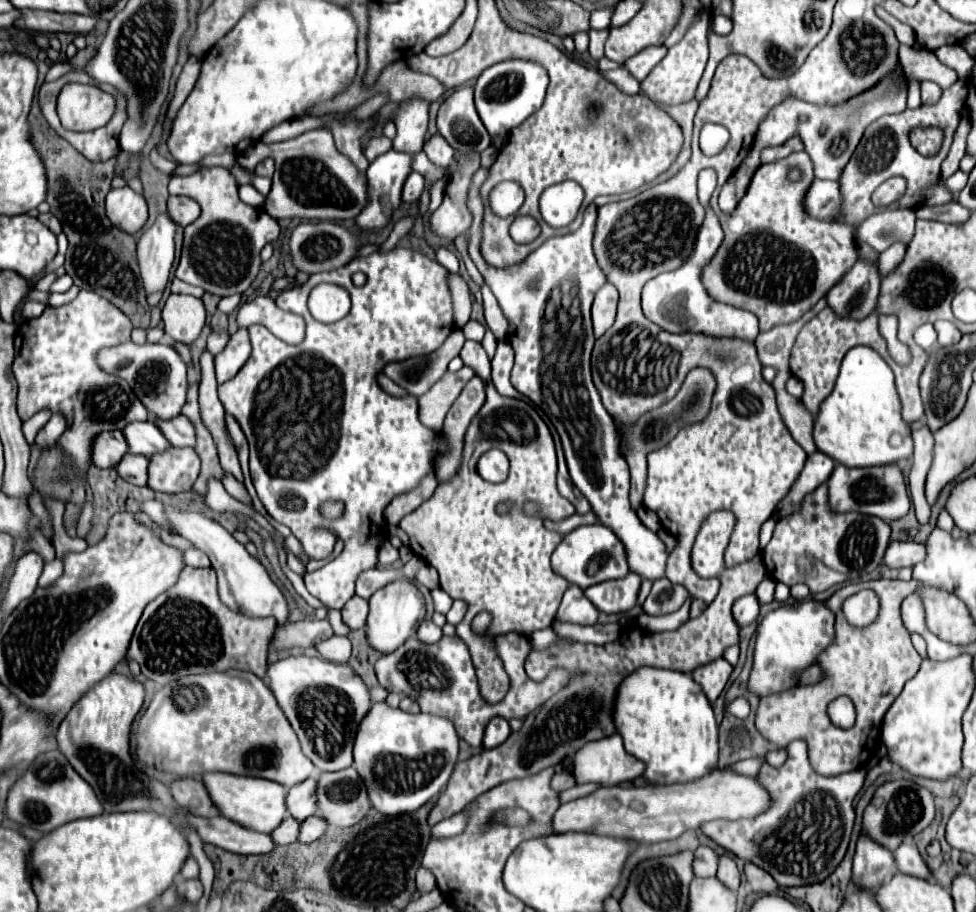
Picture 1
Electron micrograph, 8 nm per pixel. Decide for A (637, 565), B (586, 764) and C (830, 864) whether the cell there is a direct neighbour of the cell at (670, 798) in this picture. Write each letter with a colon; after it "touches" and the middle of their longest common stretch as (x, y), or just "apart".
A: apart
B: touches (613, 785)
C: touches (745, 818)

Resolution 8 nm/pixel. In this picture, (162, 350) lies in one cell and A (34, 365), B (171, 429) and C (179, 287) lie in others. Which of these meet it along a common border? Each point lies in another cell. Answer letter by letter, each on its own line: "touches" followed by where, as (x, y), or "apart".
A: touches (121, 377)
B: touches (168, 419)
C: apart

